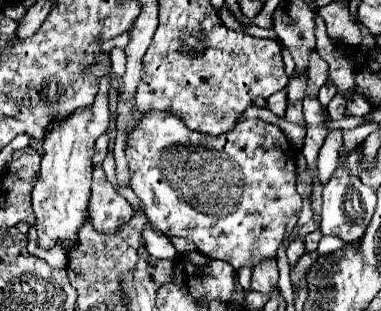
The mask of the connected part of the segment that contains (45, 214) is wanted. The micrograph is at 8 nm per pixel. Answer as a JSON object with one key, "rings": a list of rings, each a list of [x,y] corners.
{"rings":[[[109,74],[101,78],[99,94],[97,94],[93,106],[91,108],[77,110],[69,118],[51,124],[51,128],[47,132],[47,138],[45,138],[45,144],[43,144],[43,152],[45,154],[43,154],[43,160],[41,160],[41,174],[39,174],[39,180],[37,180],[35,188],[33,188],[33,210],[35,210],[35,216],[37,216],[35,228],[37,228],[37,234],[39,234],[37,236],[37,244],[41,248],[45,248],[45,250],[53,248],[55,244],[61,244],[65,248],[65,252],[67,252],[67,258],[69,258],[71,250],[77,244],[77,232],[79,232],[79,228],[87,220],[87,204],[89,204],[89,196],[91,196],[91,172],[93,172],[93,164],[91,164],[93,144],[109,128],[107,90],[109,90]]]}

